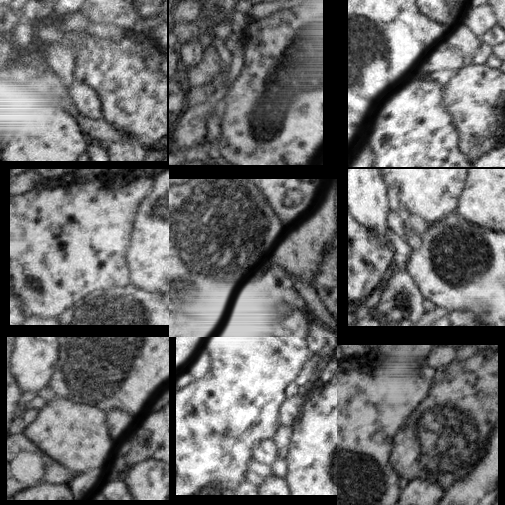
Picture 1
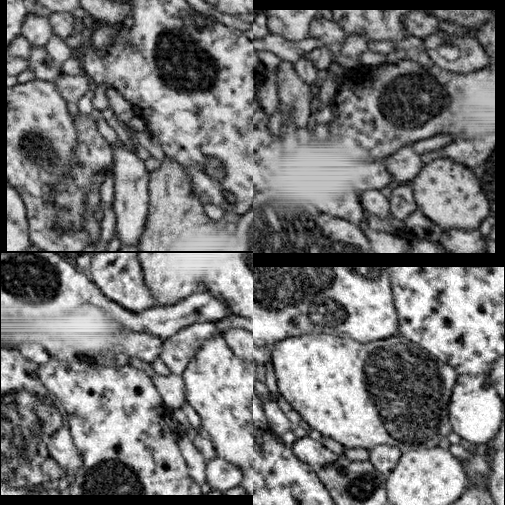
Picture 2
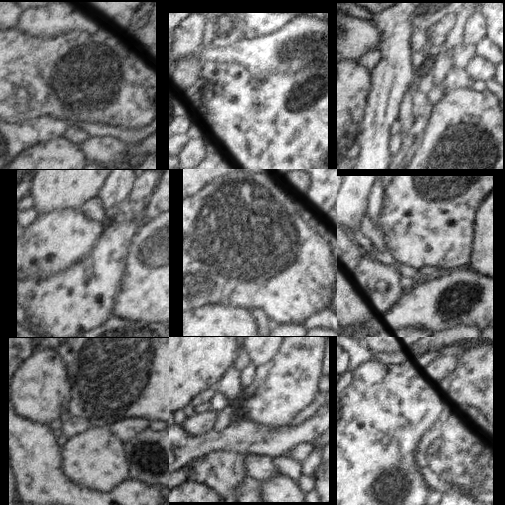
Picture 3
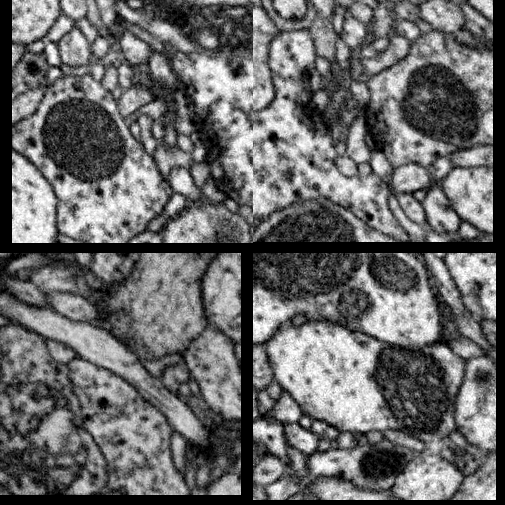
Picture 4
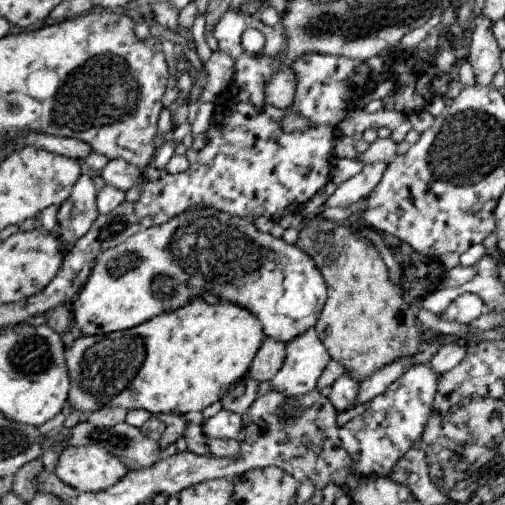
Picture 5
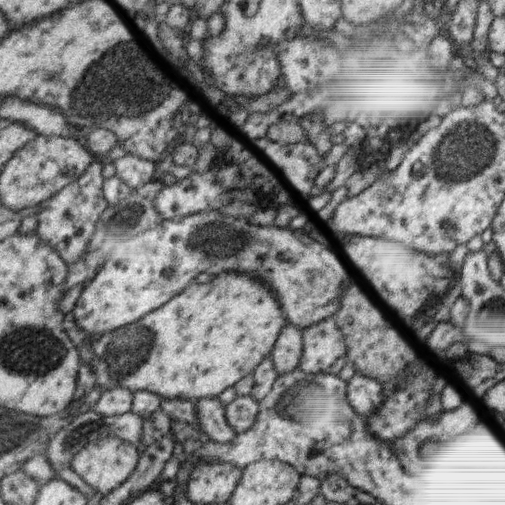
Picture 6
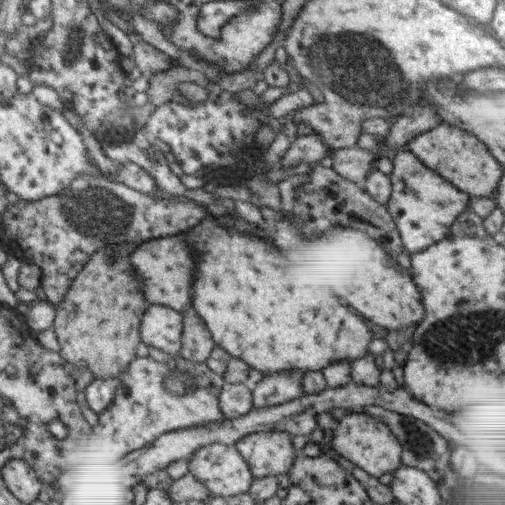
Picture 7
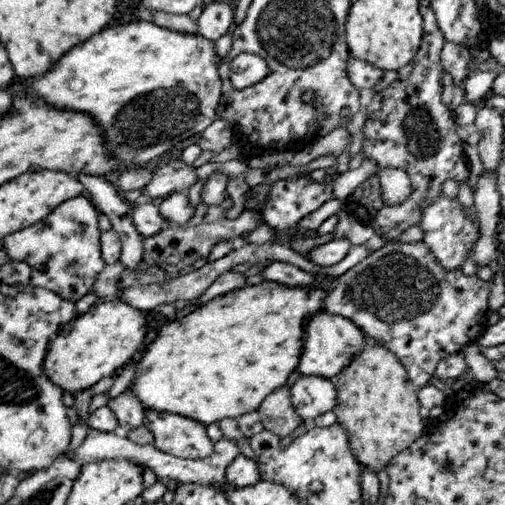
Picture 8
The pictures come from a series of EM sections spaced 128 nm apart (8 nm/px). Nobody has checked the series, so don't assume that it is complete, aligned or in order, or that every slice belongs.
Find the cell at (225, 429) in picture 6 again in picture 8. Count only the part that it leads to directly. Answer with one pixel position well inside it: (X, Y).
(178, 436)

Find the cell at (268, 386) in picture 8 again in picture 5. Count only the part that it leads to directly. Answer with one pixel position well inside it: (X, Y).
(181, 362)

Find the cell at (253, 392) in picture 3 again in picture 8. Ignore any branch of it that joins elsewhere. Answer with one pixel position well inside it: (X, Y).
(314, 395)

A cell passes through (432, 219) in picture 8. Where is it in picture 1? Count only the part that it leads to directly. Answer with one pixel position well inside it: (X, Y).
(484, 98)

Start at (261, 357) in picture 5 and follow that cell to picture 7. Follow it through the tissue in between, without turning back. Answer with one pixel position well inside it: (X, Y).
(196, 345)

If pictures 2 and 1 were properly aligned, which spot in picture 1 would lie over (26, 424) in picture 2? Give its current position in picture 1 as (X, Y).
(440, 423)

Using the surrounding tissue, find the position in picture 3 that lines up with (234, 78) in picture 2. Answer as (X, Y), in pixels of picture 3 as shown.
(256, 104)

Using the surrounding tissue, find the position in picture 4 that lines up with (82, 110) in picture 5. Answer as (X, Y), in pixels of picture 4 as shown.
(447, 122)

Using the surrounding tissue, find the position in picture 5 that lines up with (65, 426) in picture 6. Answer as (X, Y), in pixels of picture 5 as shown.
(59, 432)

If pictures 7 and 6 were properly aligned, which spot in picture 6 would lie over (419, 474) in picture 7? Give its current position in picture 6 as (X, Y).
(60, 488)

